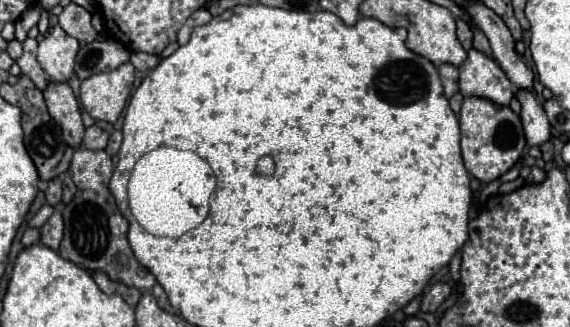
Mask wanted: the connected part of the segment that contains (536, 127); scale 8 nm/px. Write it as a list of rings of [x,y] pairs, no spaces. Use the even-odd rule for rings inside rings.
[[[519,89],[515,97],[521,103],[521,121],[527,145],[543,145],[549,139],[549,121],[543,107],[537,103],[529,89]]]

